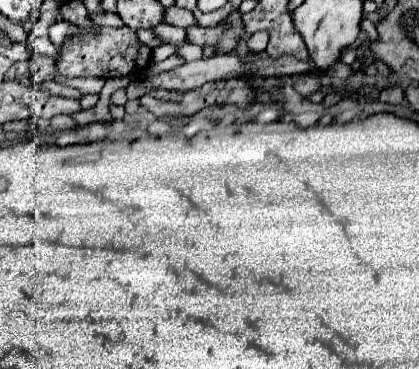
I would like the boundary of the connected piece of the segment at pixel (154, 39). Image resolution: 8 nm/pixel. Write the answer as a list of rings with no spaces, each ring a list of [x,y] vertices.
[[[139,30],[137,36],[139,36],[139,40],[141,40],[143,44],[147,44],[149,48],[157,48],[157,46],[163,44],[163,40],[161,40],[155,32],[151,32],[151,30]]]

